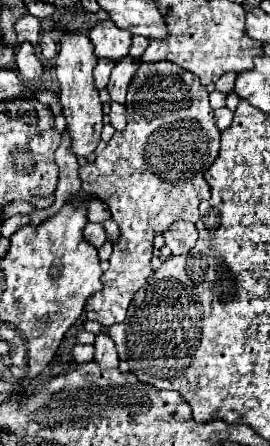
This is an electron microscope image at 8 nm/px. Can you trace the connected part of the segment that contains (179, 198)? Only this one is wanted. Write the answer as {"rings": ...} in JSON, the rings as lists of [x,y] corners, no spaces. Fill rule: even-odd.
{"rings":[[[142,63],[128,87],[126,113],[126,129],[112,135],[94,163],[80,167],[82,191],[104,201],[120,227],[120,241],[114,245],[108,271],[102,275],[104,289],[84,305],[86,317],[104,327],[124,321],[134,293],[154,273],[150,265],[154,237],[180,219],[198,223],[198,205],[210,197],[204,171],[220,149],[220,129],[208,103],[208,91],[196,75],[178,65]]]}

